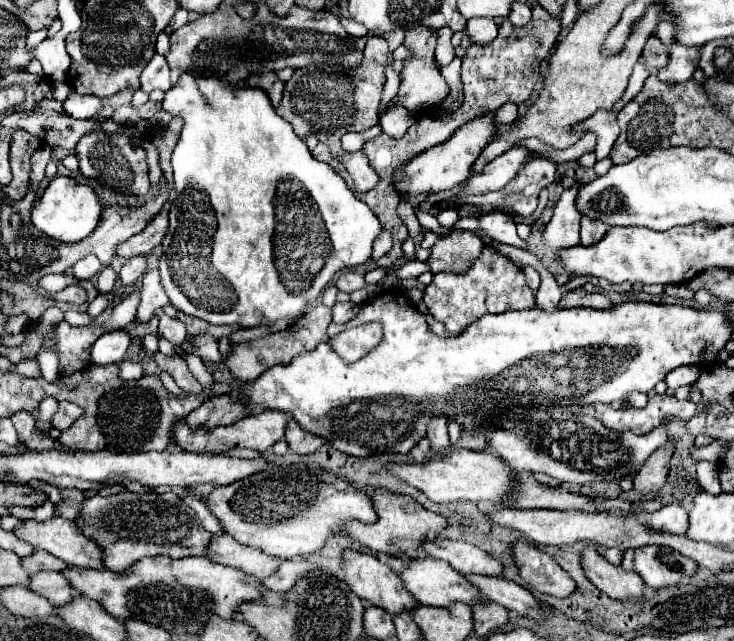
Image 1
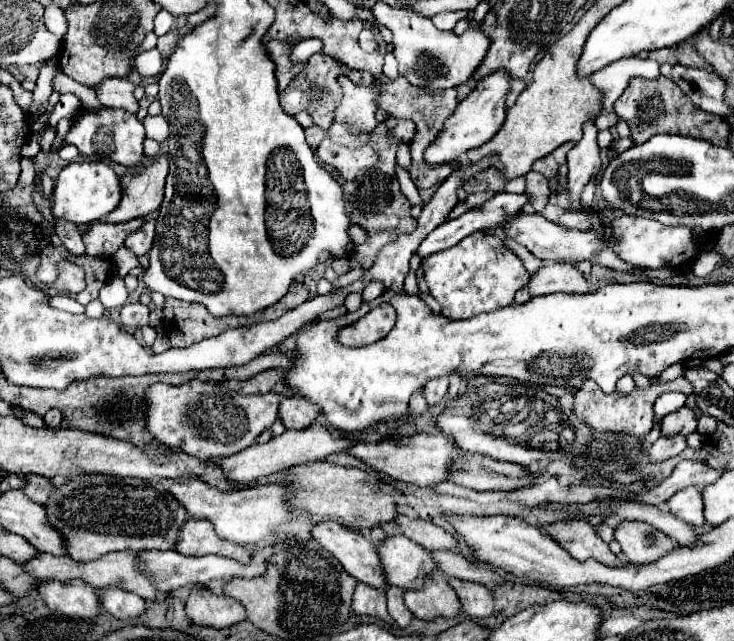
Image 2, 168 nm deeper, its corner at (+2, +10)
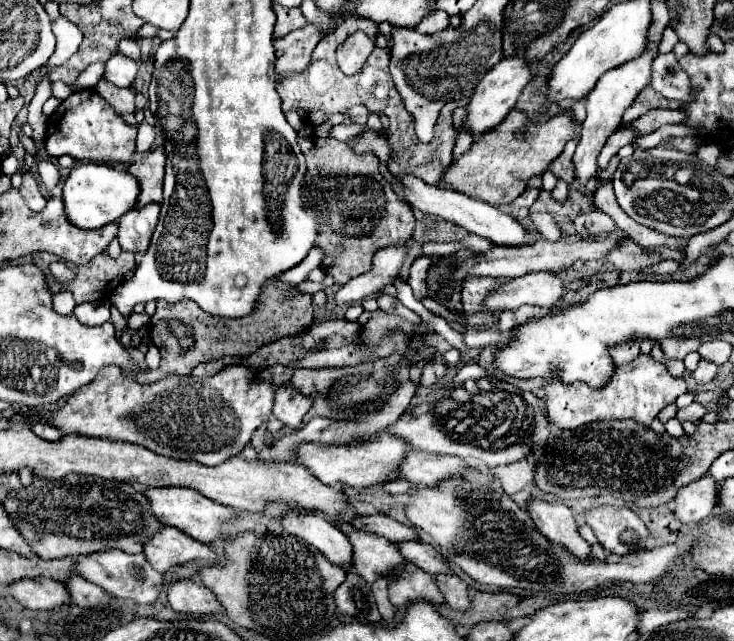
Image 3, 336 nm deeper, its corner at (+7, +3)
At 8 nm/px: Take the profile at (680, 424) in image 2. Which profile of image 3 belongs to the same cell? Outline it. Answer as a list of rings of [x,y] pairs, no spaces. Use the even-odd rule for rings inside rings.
[[[693,402],[691,406],[677,410],[677,416],[675,416],[675,418],[677,418],[679,422],[691,420],[691,422],[695,422],[695,424],[697,424],[697,422],[703,418],[703,414],[705,414],[705,412],[707,412],[707,410],[705,410],[701,404],[695,404],[695,402]]]

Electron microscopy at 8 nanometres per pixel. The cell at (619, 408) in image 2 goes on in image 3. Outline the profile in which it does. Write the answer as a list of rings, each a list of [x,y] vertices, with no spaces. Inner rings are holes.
[[[641,354],[631,364],[617,366],[613,378],[601,390],[591,390],[585,382],[563,384],[561,380],[553,378],[551,384],[545,388],[547,416],[551,424],[567,430],[597,420],[633,420],[641,426],[651,426],[655,416],[685,392],[687,392],[687,384],[683,378],[673,378],[661,362],[655,362],[651,356]]]

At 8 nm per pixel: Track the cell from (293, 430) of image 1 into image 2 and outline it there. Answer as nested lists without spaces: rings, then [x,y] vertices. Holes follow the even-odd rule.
[[[284,397],[278,409],[278,417],[286,429],[306,429],[316,421],[320,407],[304,397]]]

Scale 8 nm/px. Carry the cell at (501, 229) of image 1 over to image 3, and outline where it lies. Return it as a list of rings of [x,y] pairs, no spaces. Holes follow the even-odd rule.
[[[527,188],[521,196],[517,196],[509,206],[513,208],[513,210],[517,210],[517,208],[529,208],[535,200],[537,200],[537,194],[539,194],[539,188]]]

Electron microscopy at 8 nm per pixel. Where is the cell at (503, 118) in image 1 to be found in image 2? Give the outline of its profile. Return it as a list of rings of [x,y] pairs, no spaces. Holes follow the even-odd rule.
[[[513,79],[510,84],[510,91],[508,92],[506,99],[506,107],[512,107],[520,93],[526,88],[526,84],[523,80]]]

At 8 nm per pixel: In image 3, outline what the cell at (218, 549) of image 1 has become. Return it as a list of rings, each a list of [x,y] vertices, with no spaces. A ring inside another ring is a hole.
[[[165,526],[161,532],[157,532],[145,544],[143,552],[149,564],[159,572],[165,572],[171,566],[185,564],[191,560],[207,560],[207,562],[219,560],[215,550],[211,550],[211,546],[201,544],[199,540],[193,540],[185,532],[171,526]]]

